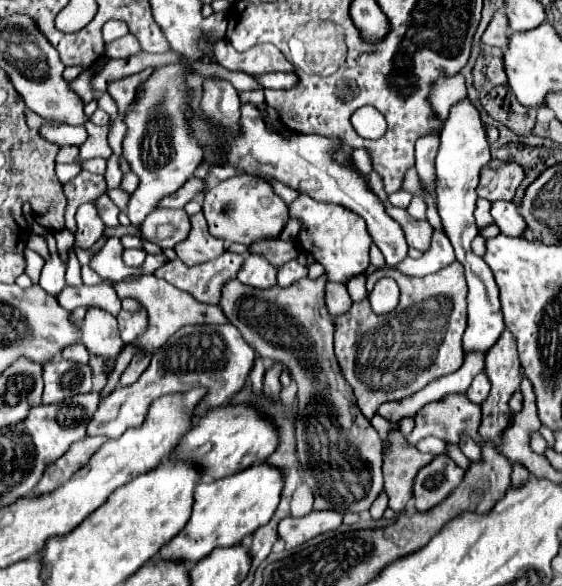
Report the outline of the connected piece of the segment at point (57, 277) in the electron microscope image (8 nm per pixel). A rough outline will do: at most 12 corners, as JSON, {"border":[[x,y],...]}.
{"border":[[53,233],[43,237],[51,259],[41,271],[39,285],[51,295],[65,287],[65,265],[57,255]]}

